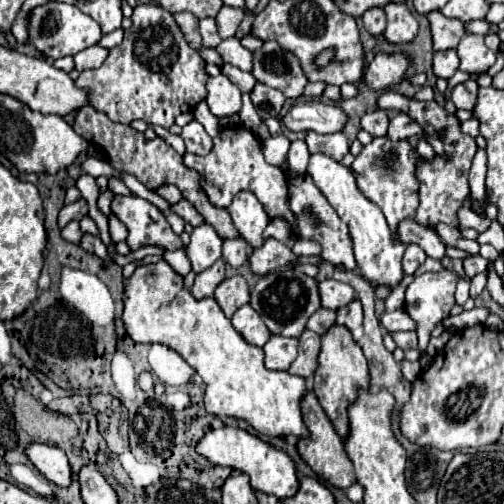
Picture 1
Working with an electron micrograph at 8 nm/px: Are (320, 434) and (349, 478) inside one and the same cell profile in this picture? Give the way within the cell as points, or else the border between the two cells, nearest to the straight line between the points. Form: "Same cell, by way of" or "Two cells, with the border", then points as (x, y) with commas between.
Same cell, by way of (335, 456)

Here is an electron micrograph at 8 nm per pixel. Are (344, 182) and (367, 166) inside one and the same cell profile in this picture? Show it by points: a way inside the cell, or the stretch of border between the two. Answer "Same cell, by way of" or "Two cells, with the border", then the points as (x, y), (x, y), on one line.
Two cells, with the border (350, 167), (356, 177), (356, 184), (360, 192), (382, 210), (392, 231), (392, 236), (394, 240), (397, 240)

